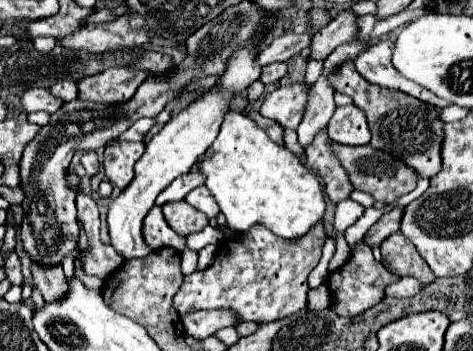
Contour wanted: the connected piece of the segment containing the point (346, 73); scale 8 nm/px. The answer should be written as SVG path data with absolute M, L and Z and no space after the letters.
M352 61L340 63L340 67L336 67L336 71L328 77L328 83L334 87L336 93L350 95L354 105L366 113L368 127L372 131L370 145L374 149L398 157L404 165L416 171L420 179L430 179L442 169L440 151L444 141L444 121L440 119L440 113L434 105L424 103L402 91L392 91L368 83L364 77L360 77L360 73L356 73Z

